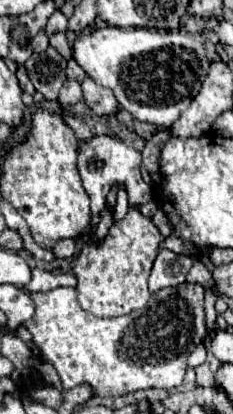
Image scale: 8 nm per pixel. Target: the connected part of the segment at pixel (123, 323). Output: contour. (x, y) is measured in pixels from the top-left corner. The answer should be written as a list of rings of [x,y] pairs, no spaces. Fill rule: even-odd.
[[[182,283],[178,287],[166,287],[150,295],[150,301],[144,309],[132,311],[122,317],[112,319],[98,319],[90,313],[86,313],[78,299],[76,289],[58,287],[48,293],[32,293],[34,301],[34,317],[24,321],[22,327],[26,327],[32,335],[32,343],[40,349],[40,357],[54,365],[54,369],[60,375],[64,391],[74,389],[80,383],[86,383],[94,389],[98,397],[118,397],[126,395],[138,389],[174,389],[182,383],[186,373],[186,359],[188,355],[200,345],[206,337],[206,321],[204,321],[204,287]]]

